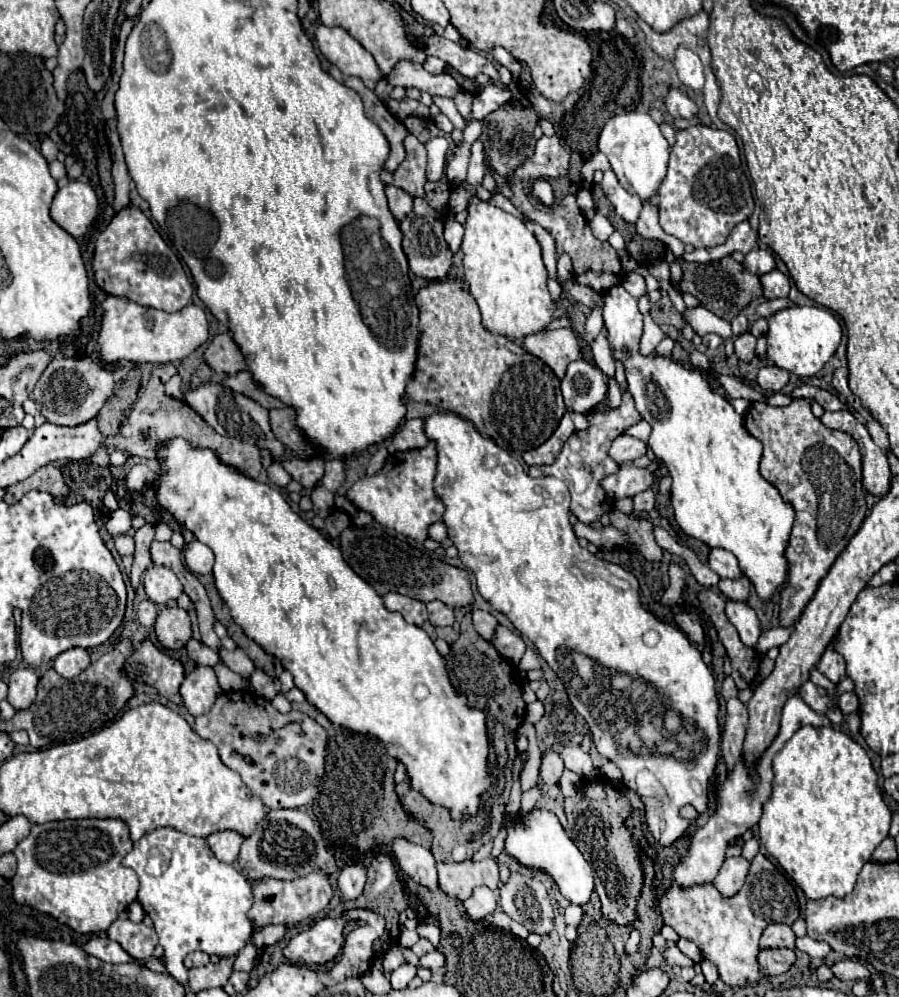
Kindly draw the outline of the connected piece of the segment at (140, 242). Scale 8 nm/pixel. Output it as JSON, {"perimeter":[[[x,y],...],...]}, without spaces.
{"perimeter":[[[127,206],[109,222],[99,234],[93,270],[97,286],[113,296],[125,296],[141,306],[159,308],[165,312],[179,312],[191,300],[193,286],[173,250],[165,244],[151,220],[135,206]]]}

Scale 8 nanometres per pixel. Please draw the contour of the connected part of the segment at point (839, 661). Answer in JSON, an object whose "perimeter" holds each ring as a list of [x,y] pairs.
{"perimeter":[[[827,648],[821,656],[821,662],[817,664],[817,670],[825,674],[833,684],[845,678],[845,660],[841,654],[837,654],[833,648]]]}

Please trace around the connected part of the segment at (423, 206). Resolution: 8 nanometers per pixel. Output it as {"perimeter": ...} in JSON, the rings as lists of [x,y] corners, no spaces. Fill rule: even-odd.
{"perimeter":[[[413,198],[413,210],[403,218],[401,230],[403,230],[403,250],[409,258],[409,268],[415,276],[425,280],[443,280],[447,278],[451,270],[451,250],[447,242],[443,240],[443,222],[445,216],[431,208],[423,198]]]}

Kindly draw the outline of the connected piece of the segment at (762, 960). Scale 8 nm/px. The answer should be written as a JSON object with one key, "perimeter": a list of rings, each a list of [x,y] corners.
{"perimeter":[[[769,948],[759,952],[759,966],[765,976],[779,976],[795,962],[795,952],[787,948]]]}

